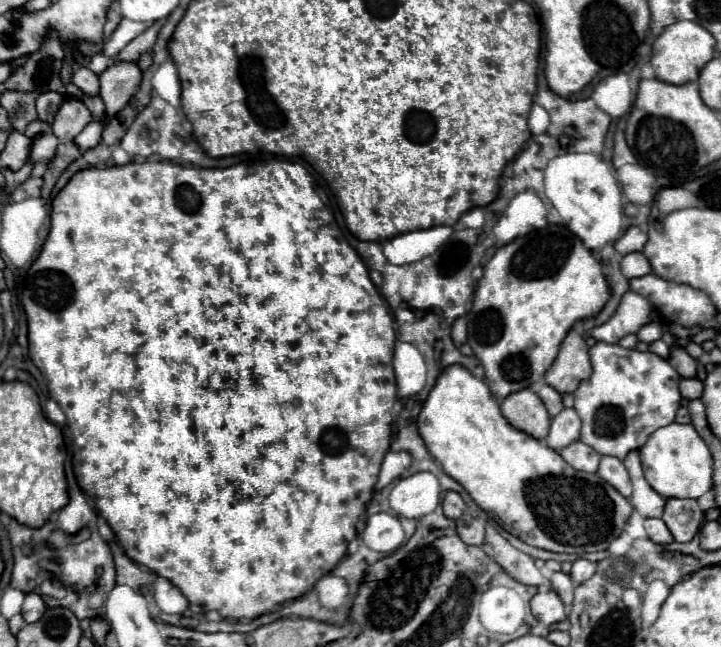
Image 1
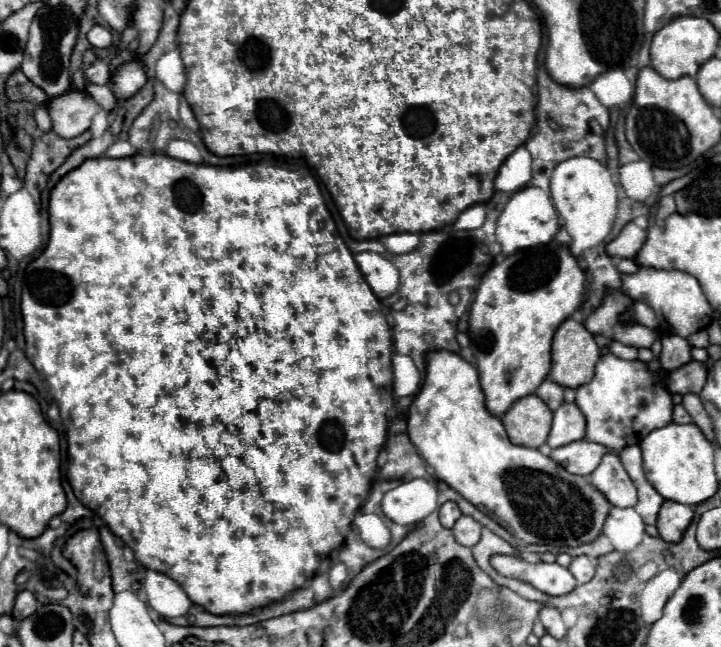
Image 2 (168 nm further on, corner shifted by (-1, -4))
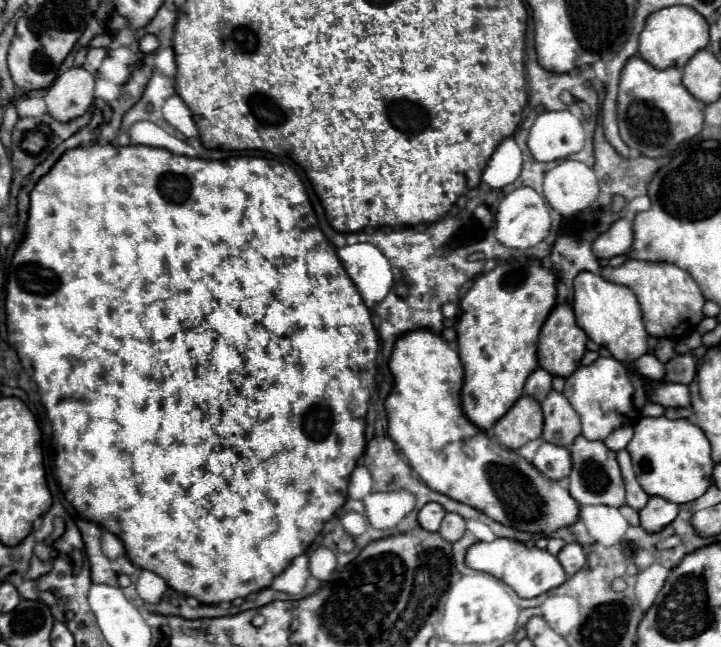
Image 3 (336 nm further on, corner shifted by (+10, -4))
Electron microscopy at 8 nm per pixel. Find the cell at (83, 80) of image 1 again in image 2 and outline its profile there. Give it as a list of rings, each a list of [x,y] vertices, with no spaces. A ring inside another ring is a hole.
[[[96,60],[96,62],[84,72],[84,78],[86,78],[86,82],[90,82],[90,84],[108,84],[108,80],[110,80],[110,66],[108,66],[106,62]]]

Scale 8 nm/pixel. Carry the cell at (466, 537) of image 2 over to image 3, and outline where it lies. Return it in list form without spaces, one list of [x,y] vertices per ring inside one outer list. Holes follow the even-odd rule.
[[[445,514],[439,534],[449,540],[449,542],[457,542],[463,534],[465,534],[465,518],[461,518],[459,514]]]

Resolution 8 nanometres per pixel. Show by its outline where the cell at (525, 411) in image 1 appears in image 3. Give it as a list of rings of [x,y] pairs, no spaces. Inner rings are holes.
[[[521,396],[511,406],[511,410],[493,426],[497,442],[507,446],[509,450],[519,450],[529,440],[541,438],[541,430],[543,430],[541,406],[531,396]]]

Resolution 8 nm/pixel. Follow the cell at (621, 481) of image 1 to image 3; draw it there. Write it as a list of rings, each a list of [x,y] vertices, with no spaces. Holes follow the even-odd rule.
[[[577,436],[571,444],[571,474],[569,474],[569,494],[577,500],[577,504],[605,504],[605,506],[623,506],[625,504],[625,488],[621,480],[621,470],[617,464],[617,454],[609,450],[601,440],[585,440],[585,436]]]

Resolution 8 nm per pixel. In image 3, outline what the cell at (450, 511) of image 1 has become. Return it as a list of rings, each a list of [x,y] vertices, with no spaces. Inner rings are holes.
[[[429,502],[429,504],[425,504],[425,506],[419,510],[417,522],[421,524],[421,528],[425,528],[425,530],[429,530],[429,532],[437,532],[439,526],[441,526],[443,516],[445,516],[443,506],[437,504],[437,502]]]

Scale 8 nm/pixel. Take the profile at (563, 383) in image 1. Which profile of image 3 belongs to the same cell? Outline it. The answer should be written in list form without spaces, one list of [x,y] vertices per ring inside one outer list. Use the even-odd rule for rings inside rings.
[[[555,304],[555,308],[551,310],[551,314],[547,316],[543,328],[541,328],[541,336],[539,336],[539,348],[537,348],[537,356],[539,356],[539,366],[543,370],[547,370],[553,376],[571,376],[575,372],[575,368],[579,366],[583,354],[585,354],[585,344],[587,344],[587,336],[585,332],[577,326],[573,308],[569,304]]]

